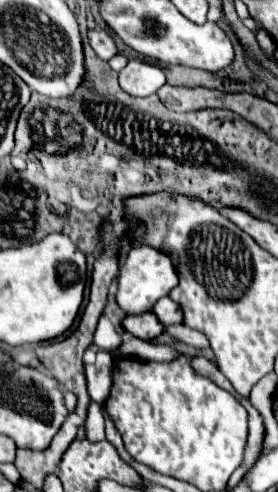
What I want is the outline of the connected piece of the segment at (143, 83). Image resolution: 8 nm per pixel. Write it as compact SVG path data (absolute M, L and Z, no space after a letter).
M130 59L120 71L120 87L134 97L148 97L156 93L166 83L164 71L158 65L144 63L140 59Z

